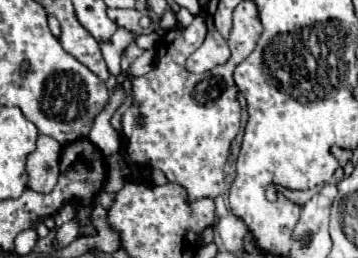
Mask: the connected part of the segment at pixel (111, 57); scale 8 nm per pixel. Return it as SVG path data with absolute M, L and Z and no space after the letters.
M119 28L117 34L111 36L107 42L99 42L101 52L103 52L103 58L105 58L105 62L107 62L107 66L109 66L109 72L111 72L113 76L117 76L117 74L121 72L121 66L119 66L121 54L123 54L123 50L125 50L131 42L133 42L133 34L127 32L127 30L121 30L121 28Z

